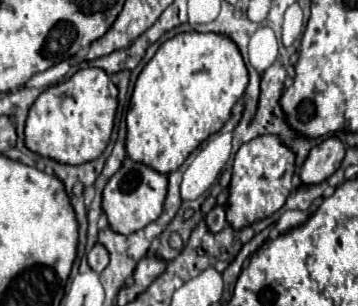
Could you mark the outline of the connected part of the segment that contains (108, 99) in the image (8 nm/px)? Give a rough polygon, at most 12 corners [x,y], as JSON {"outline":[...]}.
{"outline":[[96,67],[48,87],[24,145],[82,165],[108,145],[118,89]]}

